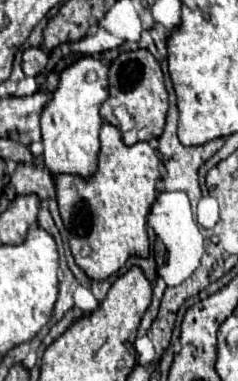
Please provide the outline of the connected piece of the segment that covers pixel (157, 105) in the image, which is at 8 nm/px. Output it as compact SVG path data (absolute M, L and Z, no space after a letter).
M144 48L134 50L134 52L122 52L110 64L108 82L110 82L110 86L108 86L110 96L100 108L102 120L118 128L118 124L116 124L116 120L112 116L112 110L116 106L124 104L130 112L134 112L134 122L136 122L130 132L122 132L124 144L132 146L136 142L148 142L152 138L158 138L162 134L162 130L164 130L164 120L166 120L166 110L168 110L168 94L166 94L162 70L160 70L160 64L156 62L156 58Z

